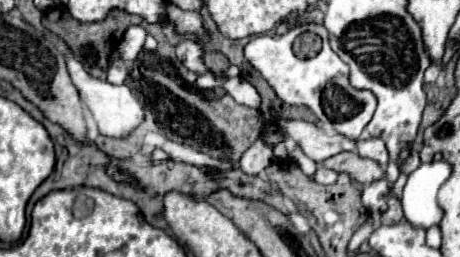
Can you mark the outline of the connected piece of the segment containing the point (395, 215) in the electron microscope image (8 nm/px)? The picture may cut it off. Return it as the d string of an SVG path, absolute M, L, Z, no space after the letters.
M390 192L390 196L388 196L388 210L382 214L382 222L384 224L396 224L396 222L400 222L404 216L402 216L402 208L400 204L398 204L398 200L396 200L396 196Z

